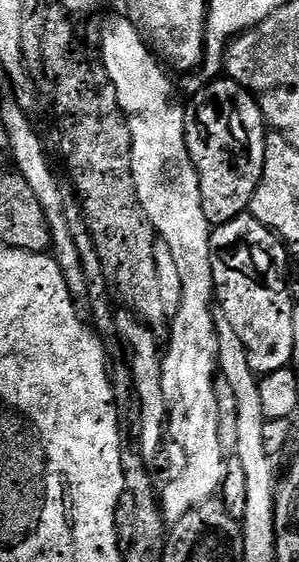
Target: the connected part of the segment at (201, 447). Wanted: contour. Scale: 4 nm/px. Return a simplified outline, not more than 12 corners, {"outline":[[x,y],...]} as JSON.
{"outline":[[135,22],[102,61],[138,200],[182,275],[163,355],[166,430],[188,467],[165,523],[217,497],[216,285],[188,114]]}

